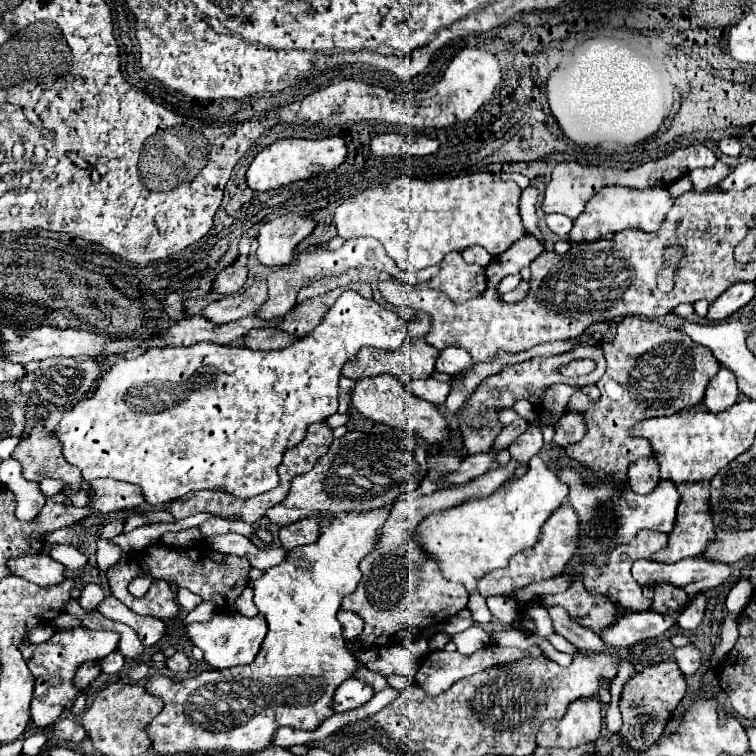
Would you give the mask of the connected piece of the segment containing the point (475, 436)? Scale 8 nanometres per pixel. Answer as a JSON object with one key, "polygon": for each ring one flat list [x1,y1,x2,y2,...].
{"polygon":[[587,345,587,359,593,359,597,365,595,365,595,371,591,371,589,375,583,375,583,377,563,377,561,375,561,367,571,363,573,359,579,359,577,357,577,351,567,351,567,353,561,353,561,355,553,355,553,357,533,357,529,361,523,361,523,363,517,363,517,365,507,365,503,371,487,377,475,391,473,395,465,401,463,409,461,409,461,417,459,417,459,429,461,429,461,437,463,437,463,445,467,449,467,453,483,453,483,451,491,451,493,447,493,441,495,437,499,435,499,429,503,429,503,425,499,423,497,419,497,411,501,407,513,407,515,401,519,399,527,399,531,401,533,405,539,405,541,403,541,397,543,397,543,391,549,387,549,385,555,385,555,383,567,383,567,385,575,385,575,387,583,387,583,385,591,385,591,383,597,383,599,377,605,373,605,357,603,357,603,351,599,345]]}

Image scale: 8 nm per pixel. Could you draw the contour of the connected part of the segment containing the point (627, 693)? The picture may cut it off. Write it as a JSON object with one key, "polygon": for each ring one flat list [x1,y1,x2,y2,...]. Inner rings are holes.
{"polygon":[[661,661,655,665,645,667,641,673,631,677,627,685,623,687,621,697,621,713,623,713,623,727,619,735,631,749,647,749,651,743,655,743,661,733,667,727,667,721,673,713,673,709,679,705,679,701,685,695,685,675,681,673,679,665,675,661],[629,703,639,703,639,711,631,711]]}

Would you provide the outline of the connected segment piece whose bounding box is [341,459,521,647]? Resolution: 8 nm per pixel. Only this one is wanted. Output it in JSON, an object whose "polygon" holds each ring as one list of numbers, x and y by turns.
{"polygon":[[511,459,509,465,489,469,475,481,467,481,463,485,443,485,431,495,421,495,417,499,399,499,393,505,391,517,383,525,375,549,359,563,363,577,355,593,347,595,341,603,341,609,357,613,365,621,365,629,359,635,359,643,363,647,389,647,401,643,403,639,411,639,429,627,437,627,441,621,457,615,467,607,467,589,459,583,443,579,443,575,439,573,439,563,419,545,411,543,407,533,415,531,415,527,433,511,449,509,469,499,485,499,493,495,505,481,515,477,519,467,521,463]]}

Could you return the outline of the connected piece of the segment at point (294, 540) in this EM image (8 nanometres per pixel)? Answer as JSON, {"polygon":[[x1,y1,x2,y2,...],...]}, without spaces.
{"polygon":[[307,517,303,521,291,523,291,525,279,529,279,539,287,551,291,551,299,545,315,543,319,539,319,523,315,517]]}

